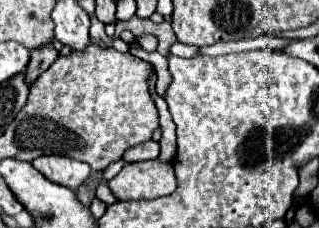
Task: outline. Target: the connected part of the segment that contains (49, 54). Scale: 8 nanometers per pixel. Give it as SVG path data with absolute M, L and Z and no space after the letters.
M50 42L46 46L34 48L30 54L32 54L32 58L30 58L30 64L26 70L26 78L30 78L30 84L32 84L34 78L38 78L38 74L42 74L58 58L58 52L56 52L54 44Z

